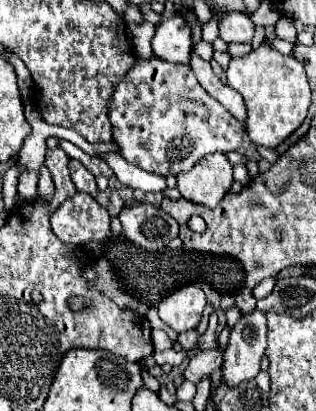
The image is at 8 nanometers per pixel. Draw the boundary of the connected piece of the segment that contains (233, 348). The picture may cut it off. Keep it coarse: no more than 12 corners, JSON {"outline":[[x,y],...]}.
{"outline":[[253,309],[231,329],[223,379],[237,385],[259,373],[265,315]]}

